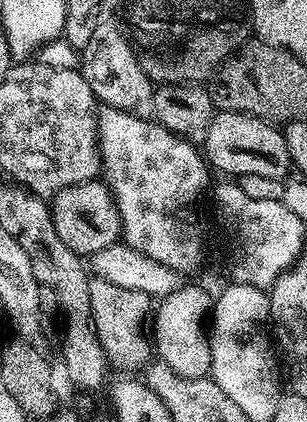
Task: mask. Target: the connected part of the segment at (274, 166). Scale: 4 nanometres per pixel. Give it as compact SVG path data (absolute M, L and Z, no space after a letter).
M218 111L214 115L209 132L203 141L203 152L208 163L214 169L217 167L219 171L226 172L229 175L226 177L229 178L258 175L259 178L269 178L281 182L285 180L284 176L291 172L291 161L284 131L280 127L268 124L266 120L257 120L254 116L244 116L241 112Z

